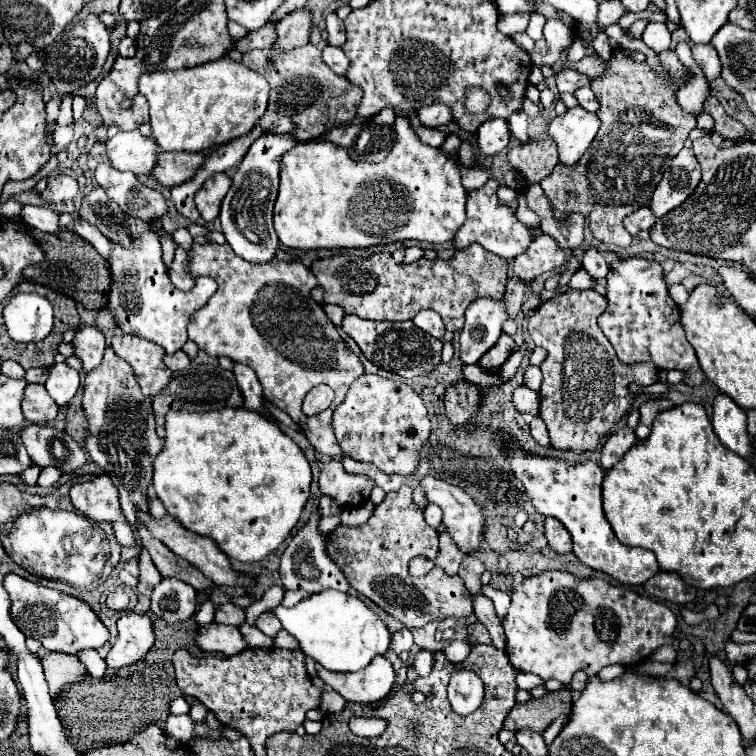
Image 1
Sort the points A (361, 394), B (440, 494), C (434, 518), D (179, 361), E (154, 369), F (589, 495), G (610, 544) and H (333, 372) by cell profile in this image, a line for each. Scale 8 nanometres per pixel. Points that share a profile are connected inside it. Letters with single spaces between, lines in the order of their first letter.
A
B
C
D
E
F G
H

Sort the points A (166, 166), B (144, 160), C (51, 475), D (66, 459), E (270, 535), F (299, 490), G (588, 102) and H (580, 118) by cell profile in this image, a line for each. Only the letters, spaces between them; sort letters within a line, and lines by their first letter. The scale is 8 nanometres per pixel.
A
B
C
D
E F
G
H

